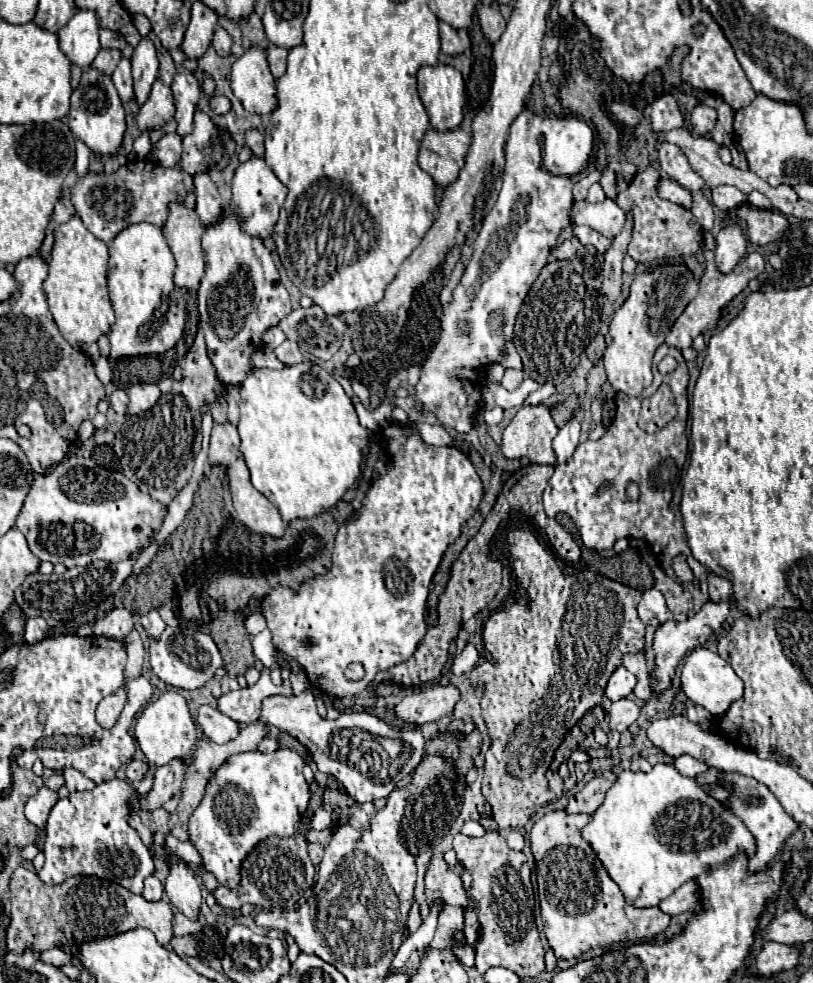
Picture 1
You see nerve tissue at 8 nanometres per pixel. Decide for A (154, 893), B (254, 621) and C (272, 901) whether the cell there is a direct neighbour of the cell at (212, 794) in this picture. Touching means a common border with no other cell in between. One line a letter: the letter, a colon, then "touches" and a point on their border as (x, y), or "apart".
A: apart
B: apart
C: touches (250, 851)

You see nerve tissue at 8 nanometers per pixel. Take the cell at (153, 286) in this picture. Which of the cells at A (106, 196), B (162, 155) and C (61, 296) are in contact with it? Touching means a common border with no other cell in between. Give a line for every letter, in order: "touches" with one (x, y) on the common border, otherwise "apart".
A: touches (134, 223)
B: apart
C: touches (107, 289)

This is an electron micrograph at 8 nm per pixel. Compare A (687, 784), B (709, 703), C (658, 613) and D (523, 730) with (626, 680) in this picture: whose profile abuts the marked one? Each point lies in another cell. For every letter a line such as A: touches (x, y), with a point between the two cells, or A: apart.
A: apart
B: apart
C: apart
D: touches (610, 677)

